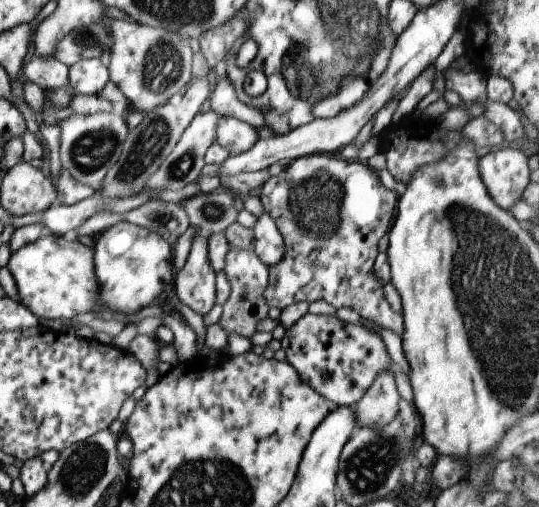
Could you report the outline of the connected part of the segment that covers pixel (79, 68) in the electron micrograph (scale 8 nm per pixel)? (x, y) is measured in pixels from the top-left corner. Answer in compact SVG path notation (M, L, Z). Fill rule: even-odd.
M80 60L69 67L66 76L68 83L78 94L98 96L109 82L109 69L106 66L106 60Z

